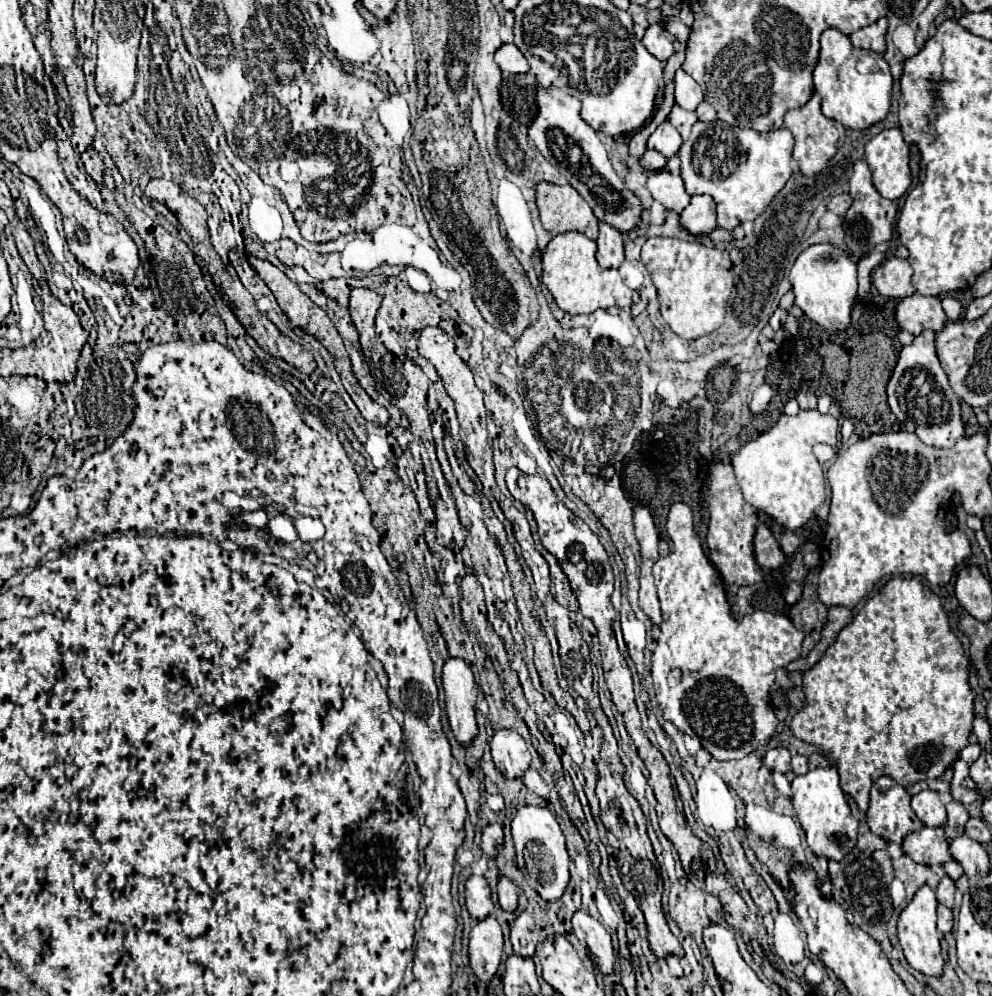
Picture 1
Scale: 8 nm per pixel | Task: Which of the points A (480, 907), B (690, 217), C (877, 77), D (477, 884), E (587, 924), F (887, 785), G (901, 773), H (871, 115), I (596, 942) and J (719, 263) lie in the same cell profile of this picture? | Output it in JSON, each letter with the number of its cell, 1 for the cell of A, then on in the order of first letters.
{"A":1,"B":2,"C":3,"D":1,"E":4,"F":5,"G":6,"H":3,"I":4,"J":7}

